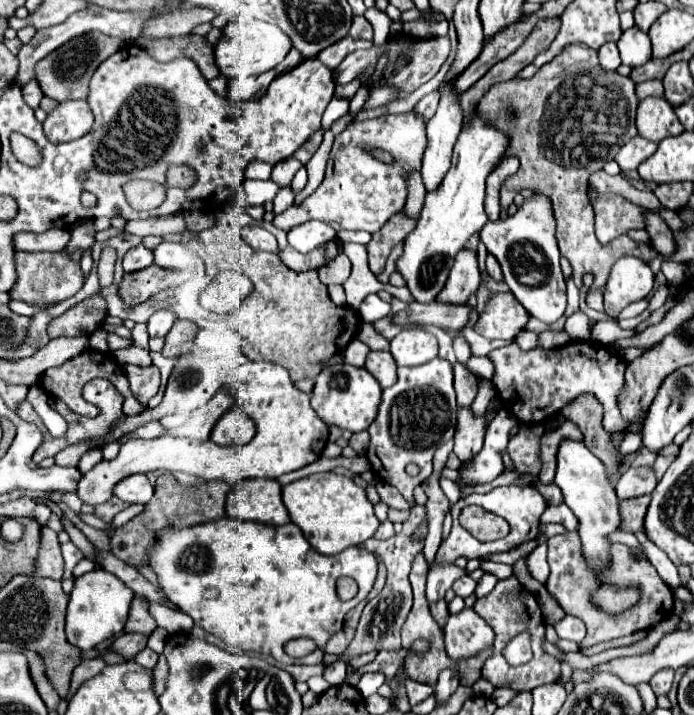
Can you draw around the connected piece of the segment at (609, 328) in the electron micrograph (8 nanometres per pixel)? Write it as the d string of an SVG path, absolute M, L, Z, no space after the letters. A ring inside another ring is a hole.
M595 321L593 323L593 337L591 343L605 347L607 343L615 341L615 339L623 339L633 335L635 331L623 331L615 321Z

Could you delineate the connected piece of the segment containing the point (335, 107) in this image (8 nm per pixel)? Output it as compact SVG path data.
M333 97L331 103L327 105L325 113L323 113L323 129L329 129L331 123L335 119L339 119L341 115L345 115L349 111L349 101L347 99L341 99L341 97Z

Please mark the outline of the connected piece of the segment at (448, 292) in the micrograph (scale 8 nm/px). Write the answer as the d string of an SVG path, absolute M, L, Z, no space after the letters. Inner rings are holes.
M459 251L451 267L449 279L443 291L437 295L437 303L469 303L469 297L479 287L479 265L475 251Z

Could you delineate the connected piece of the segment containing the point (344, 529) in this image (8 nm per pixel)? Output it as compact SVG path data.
M315 473L293 481L283 487L283 503L291 515L291 521L301 527L311 547L323 555L337 555L351 545L361 545L365 539L373 537L379 527L373 503L367 499L365 491L345 475Z

